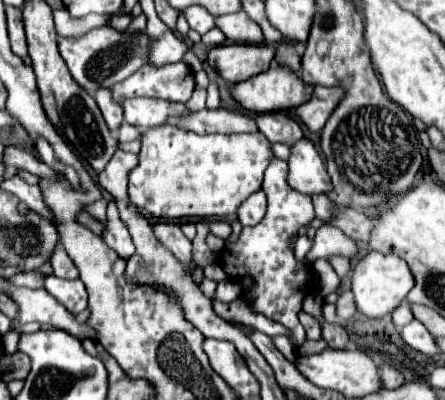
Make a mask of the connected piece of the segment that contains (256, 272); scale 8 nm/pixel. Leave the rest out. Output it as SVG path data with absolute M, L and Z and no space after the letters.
M272 158L262 184L262 190L268 196L268 212L264 220L256 226L242 228L238 242L232 246L224 246L218 260L232 278L250 276L254 280L254 286L244 296L246 302L250 302L250 306L262 312L266 318L284 324L292 332L294 344L302 346L302 342L306 340L306 332L298 322L298 312L302 310L302 298L306 294L310 274L306 272L306 264L300 264L294 258L294 252L288 248L288 238L296 234L300 226L308 224L314 218L314 208L310 196L298 194L294 188L288 186L286 170L288 164L284 160Z

